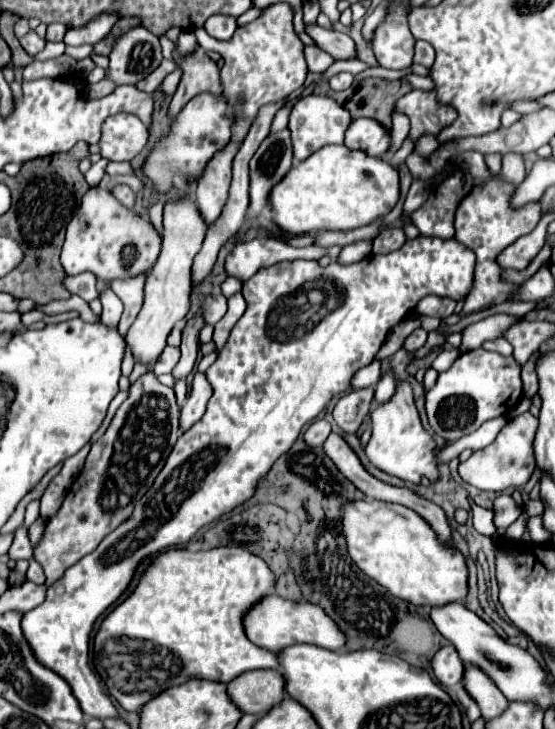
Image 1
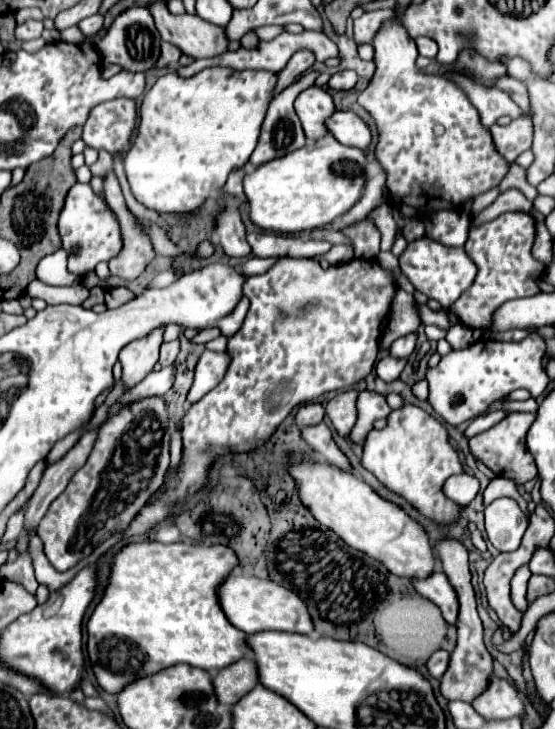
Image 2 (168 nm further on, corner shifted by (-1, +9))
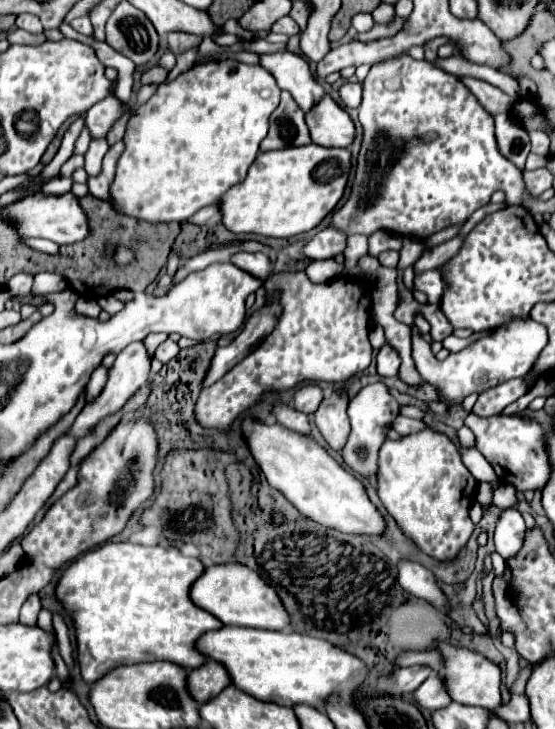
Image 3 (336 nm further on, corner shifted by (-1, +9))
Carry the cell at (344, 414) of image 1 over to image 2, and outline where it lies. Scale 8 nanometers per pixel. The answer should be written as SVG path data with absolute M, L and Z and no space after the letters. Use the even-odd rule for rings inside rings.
M344 390L326 404L326 416L340 436L348 436L356 422L356 396L356 390Z

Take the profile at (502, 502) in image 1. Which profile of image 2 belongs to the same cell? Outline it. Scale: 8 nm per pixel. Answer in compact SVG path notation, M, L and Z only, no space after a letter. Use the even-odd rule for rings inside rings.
M496 498L486 506L486 534L498 552L512 552L520 546L528 518L512 498Z

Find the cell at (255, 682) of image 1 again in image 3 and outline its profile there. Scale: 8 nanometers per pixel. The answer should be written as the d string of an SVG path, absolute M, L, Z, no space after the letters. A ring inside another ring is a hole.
M206 662L206 666L200 666L196 670L188 672L190 692L194 694L194 700L200 704L216 698L226 686L230 686L230 674L220 662Z

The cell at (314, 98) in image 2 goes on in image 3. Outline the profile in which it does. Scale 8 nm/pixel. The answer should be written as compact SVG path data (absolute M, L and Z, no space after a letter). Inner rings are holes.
M274 52L262 54L260 64L270 72L282 90L288 90L302 112L310 112L326 94L326 90L312 76L308 62L300 54L292 52Z

